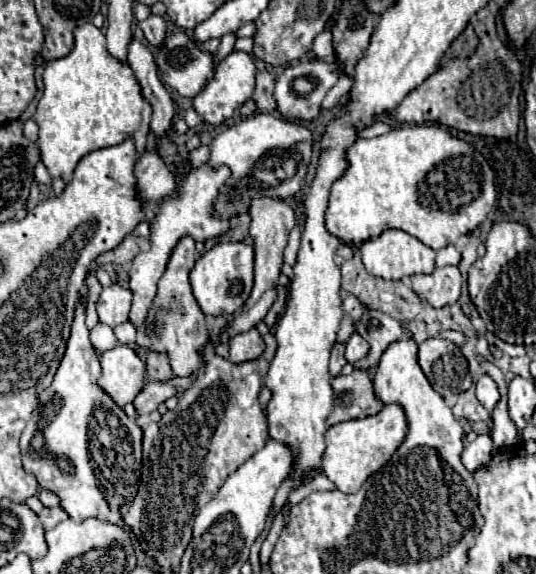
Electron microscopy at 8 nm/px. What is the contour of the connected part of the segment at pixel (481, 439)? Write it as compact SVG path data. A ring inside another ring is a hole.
M477 436L473 442L469 442L463 450L463 464L469 472L475 472L477 468L489 464L493 454L493 442L489 436Z

